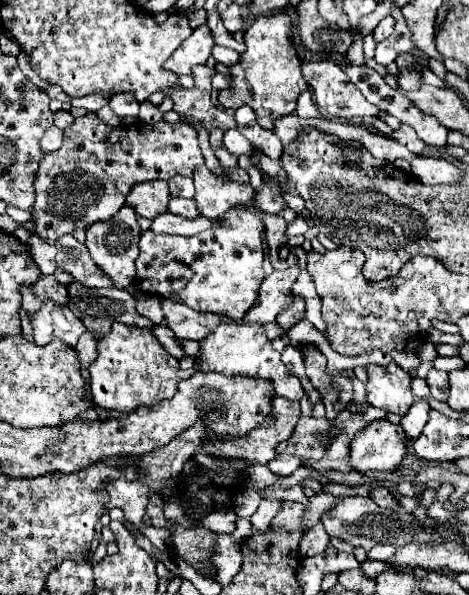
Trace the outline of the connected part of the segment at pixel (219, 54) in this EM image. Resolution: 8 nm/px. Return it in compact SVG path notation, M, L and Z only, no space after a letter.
M213 47L213 57L215 57L215 61L231 67L231 65L237 63L239 53L233 51L233 49L227 49L227 47Z

